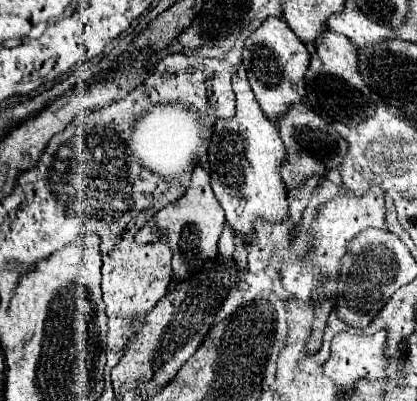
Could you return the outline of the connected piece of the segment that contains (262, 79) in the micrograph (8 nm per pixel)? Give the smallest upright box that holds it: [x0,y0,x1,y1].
[243,18,311,122]

